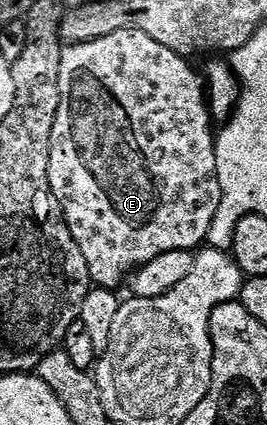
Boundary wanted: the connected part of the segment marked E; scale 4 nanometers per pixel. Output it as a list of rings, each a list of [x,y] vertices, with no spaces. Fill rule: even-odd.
[[[120,31],[116,35],[98,39],[92,43],[66,45],[63,48],[60,63],[60,99],[62,102],[60,111],[56,115],[56,127],[52,127],[48,179],[52,183],[52,191],[60,203],[62,213],[66,216],[66,222],[72,231],[72,239],[76,239],[88,263],[90,280],[95,286],[117,290],[118,284],[126,276],[129,278],[143,265],[152,263],[154,259],[168,251],[197,250],[203,244],[201,241],[209,235],[218,213],[220,217],[223,212],[224,196],[220,191],[217,167],[216,125],[210,116],[203,78],[199,74],[197,77],[190,65],[193,64],[187,58],[176,55],[176,51],[168,51],[168,47],[156,43],[156,39],[148,39],[148,35],[140,31]]]

